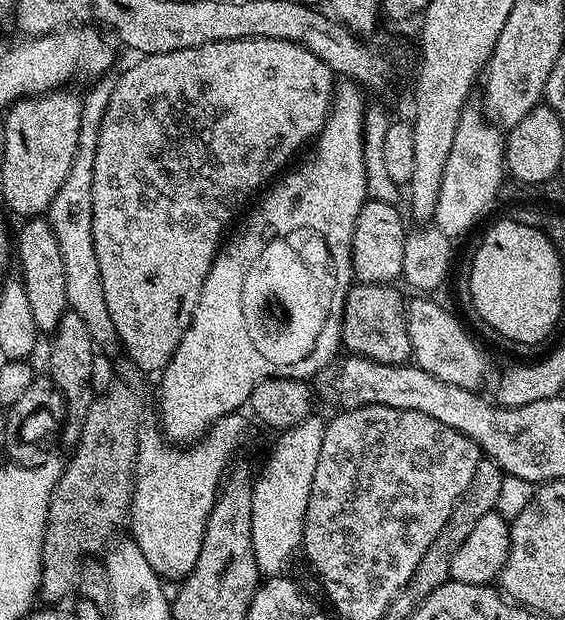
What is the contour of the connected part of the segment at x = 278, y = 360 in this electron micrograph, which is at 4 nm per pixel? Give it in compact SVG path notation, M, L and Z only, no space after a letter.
M343 81L336 86L335 100L331 103L331 112L322 131L319 132L310 148L310 150L312 149L311 156L296 171L288 170L282 176L282 179L284 178L283 183L277 184L271 192L268 190L250 208L250 211L252 211L251 216L247 219L247 224L235 236L232 234L222 244L219 254L215 256L215 261L205 277L205 285L201 285L201 297L197 301L197 309L193 313L189 329L185 329L185 337L181 337L181 345L177 345L173 357L158 376L158 379L160 378L159 419L163 422L161 431L172 444L194 445L198 443L218 419L226 415L236 414L242 408L239 406L242 403L244 406L250 400L253 389L261 381L276 379L277 377L311 381L314 380L314 375L321 374L331 362L334 364L340 358L339 351L341 352L343 347L343 310L347 304L347 295L353 286L353 276L351 274L353 269L353 261L351 260L353 229L357 225L357 217L361 213L361 209L369 202L367 197L367 169L365 167L365 153L363 152L363 116L365 114L363 95L365 95L364 88L360 87L355 81Z

